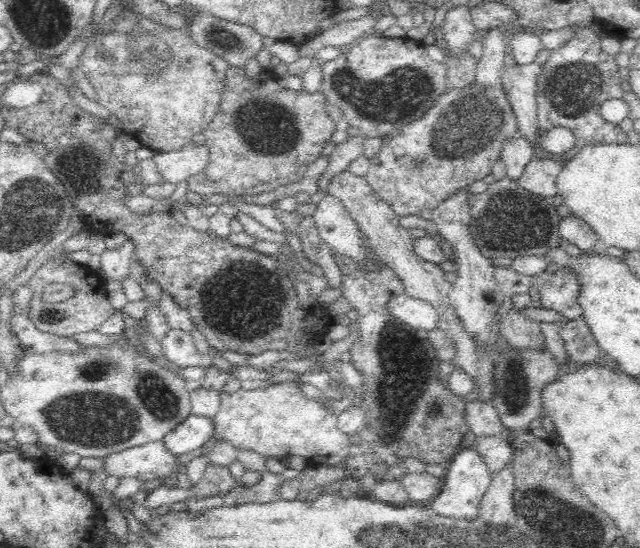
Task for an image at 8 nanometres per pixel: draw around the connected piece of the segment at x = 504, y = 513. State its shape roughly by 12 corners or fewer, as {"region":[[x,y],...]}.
{"region":[[512,465],[492,475],[478,517],[513,526]]}

